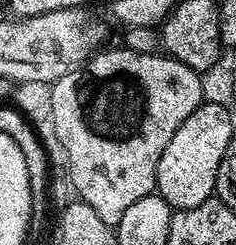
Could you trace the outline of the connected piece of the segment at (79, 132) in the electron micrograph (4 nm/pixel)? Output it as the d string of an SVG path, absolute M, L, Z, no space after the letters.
M105 47L93 53L80 68L53 82L53 93L51 114L55 135L67 151L79 198L91 206L103 223L114 227L138 199L156 190L159 159L163 159L163 150L171 143L171 135L179 131L179 123L191 111L203 104L201 74L160 52L139 54L124 47Z

